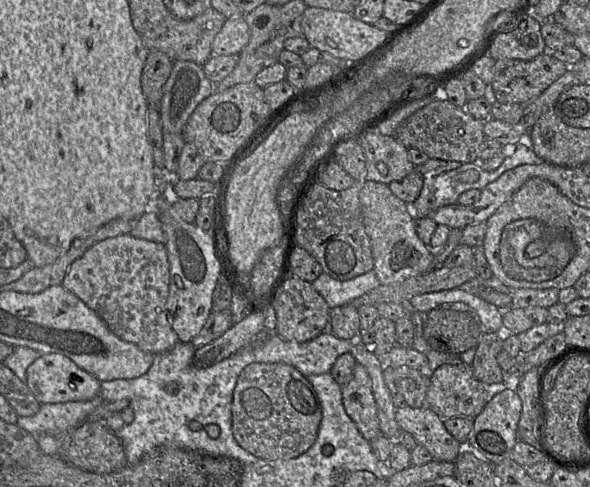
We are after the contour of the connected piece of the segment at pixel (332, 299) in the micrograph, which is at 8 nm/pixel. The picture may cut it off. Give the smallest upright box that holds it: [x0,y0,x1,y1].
[312,270,380,309]

